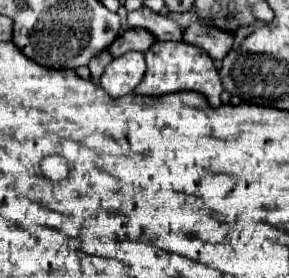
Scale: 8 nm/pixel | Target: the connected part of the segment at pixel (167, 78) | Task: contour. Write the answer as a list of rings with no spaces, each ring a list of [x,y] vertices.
[[[154,42],[150,50],[146,52],[146,74],[144,80],[136,86],[136,94],[146,96],[162,96],[170,92],[182,92],[182,90],[194,90],[206,96],[212,108],[220,106],[220,94],[224,92],[218,70],[214,66],[214,60],[200,50],[198,46],[186,44],[186,42]]]

